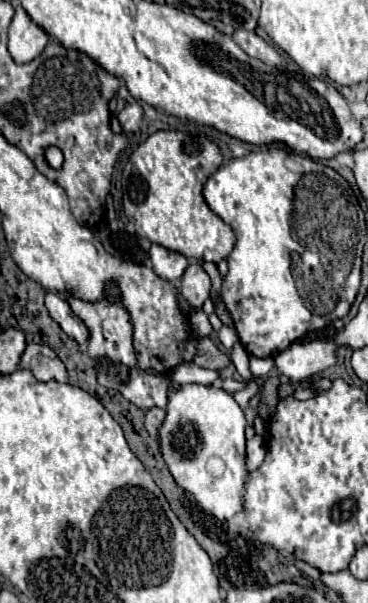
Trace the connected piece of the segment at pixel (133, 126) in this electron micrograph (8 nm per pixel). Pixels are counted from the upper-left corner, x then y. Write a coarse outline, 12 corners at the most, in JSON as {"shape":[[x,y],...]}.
{"shape":[[128,105],[118,113],[126,133],[136,131],[142,123],[142,107]]}

